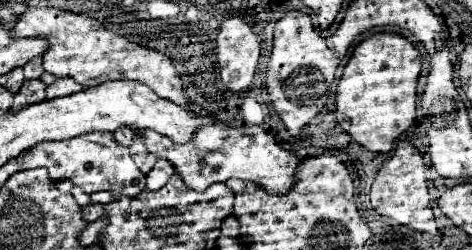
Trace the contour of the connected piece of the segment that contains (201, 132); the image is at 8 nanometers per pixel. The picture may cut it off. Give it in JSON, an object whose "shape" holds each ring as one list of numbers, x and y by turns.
{"shape":[[224,123,206,125,196,129,194,139,184,145,178,145,152,129,136,131,136,133,144,139,148,153,154,153,156,157,170,161,176,173,182,177,182,181,194,191,202,191,212,183,224,183,232,177,252,181,258,187,266,189,268,193,276,193,276,195,288,193,296,183,294,173,296,167,300,165,300,159,294,153,282,149,274,141,274,137,268,131,264,131,260,125,240,127,240,129,232,129]]}

